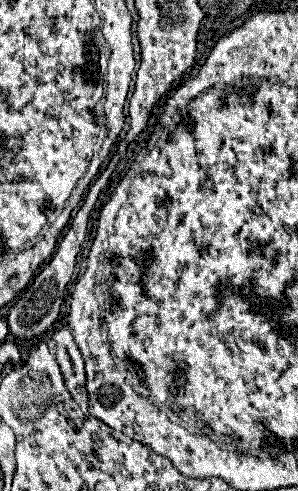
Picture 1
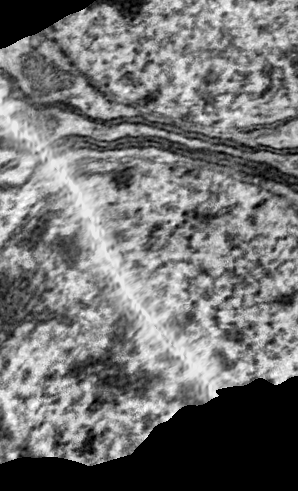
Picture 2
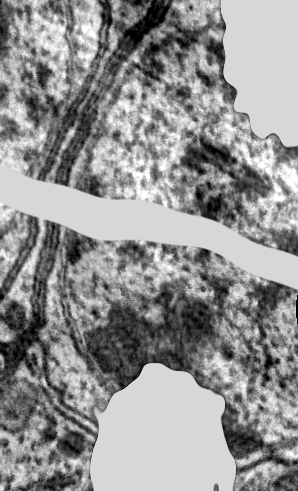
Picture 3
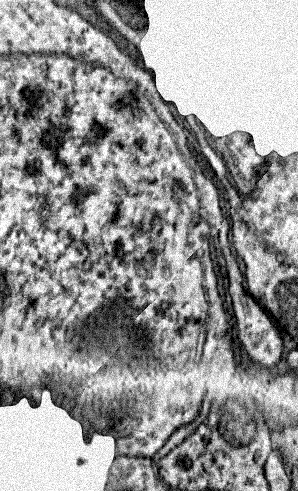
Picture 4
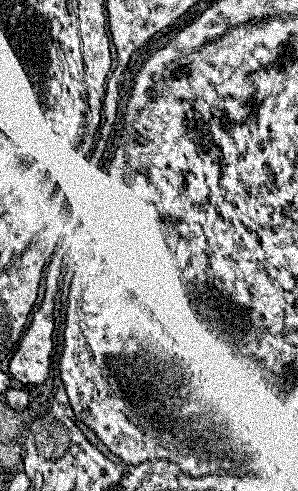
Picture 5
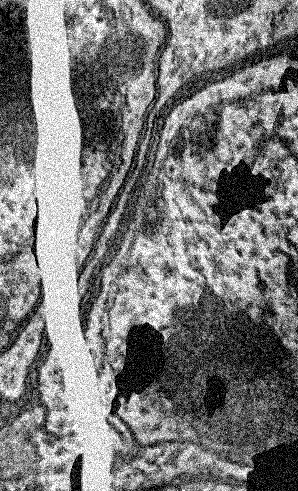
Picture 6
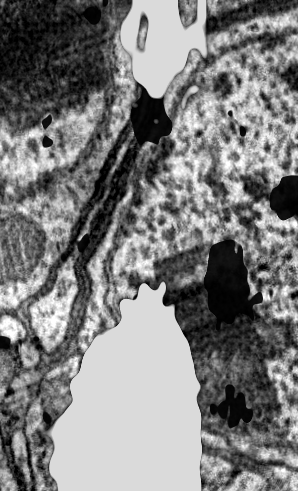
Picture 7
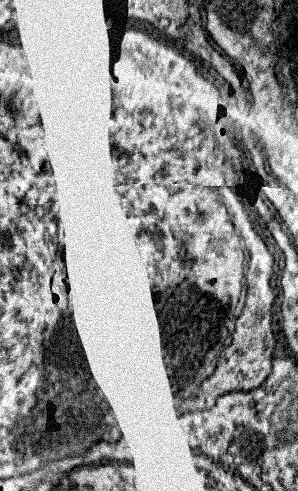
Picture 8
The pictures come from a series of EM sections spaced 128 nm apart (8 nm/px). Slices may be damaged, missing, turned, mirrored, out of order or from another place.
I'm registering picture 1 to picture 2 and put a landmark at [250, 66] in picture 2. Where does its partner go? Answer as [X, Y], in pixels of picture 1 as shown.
[47, 94]

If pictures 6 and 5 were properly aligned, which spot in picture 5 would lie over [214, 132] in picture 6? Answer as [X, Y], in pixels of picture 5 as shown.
[195, 76]

